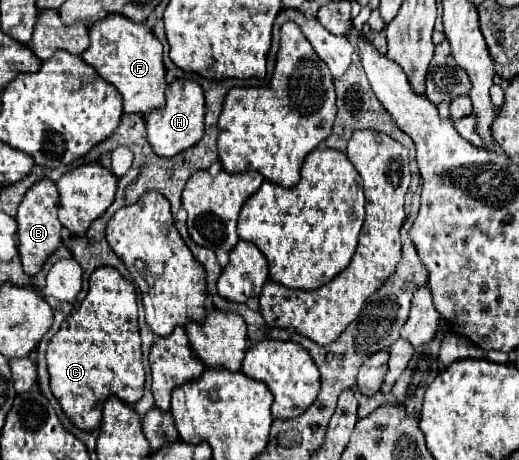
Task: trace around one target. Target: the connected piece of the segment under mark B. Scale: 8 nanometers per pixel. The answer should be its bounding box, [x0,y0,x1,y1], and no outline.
[16,179,62,277]

